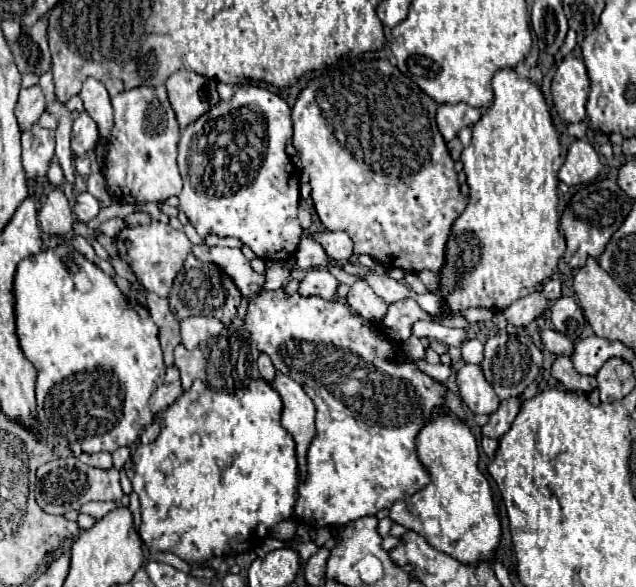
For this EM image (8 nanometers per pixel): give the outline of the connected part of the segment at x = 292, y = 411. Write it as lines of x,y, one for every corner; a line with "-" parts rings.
276,374
276,378
270,382
272,388
280,394
284,410
282,410
282,428
292,434
296,442
296,454
298,454
298,466
300,466
300,476
306,476
304,470
304,458
306,450
316,434
314,430
314,416
316,416
316,406
304,392
304,388
294,382
286,374

